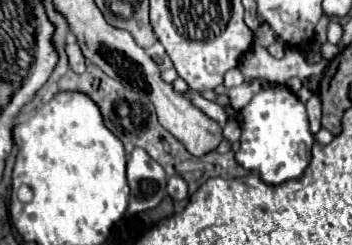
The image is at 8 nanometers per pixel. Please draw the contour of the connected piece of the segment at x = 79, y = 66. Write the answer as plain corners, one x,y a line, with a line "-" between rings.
69,40
65,50
67,50
67,56
69,56
69,68
71,68
73,72
77,72
77,74
83,74
87,60
85,60
85,56
83,56
79,44
77,44
75,40

